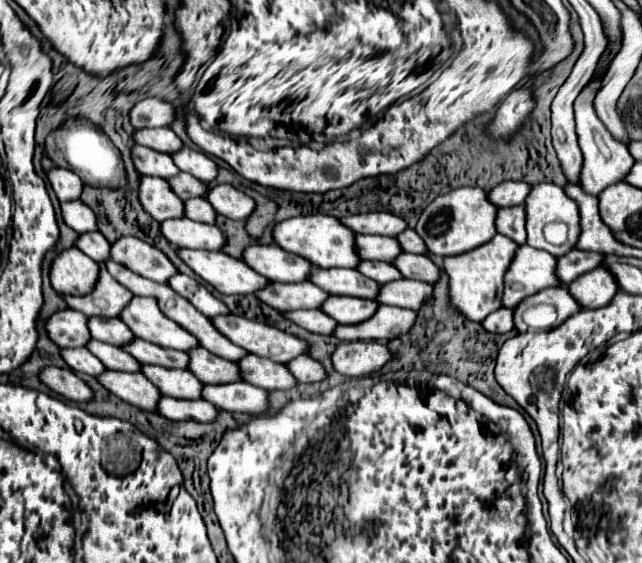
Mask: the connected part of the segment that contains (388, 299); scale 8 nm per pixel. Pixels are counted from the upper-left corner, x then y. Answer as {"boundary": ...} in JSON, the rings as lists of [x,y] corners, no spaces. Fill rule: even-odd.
{"boundary":[[[396,279],[396,281],[380,285],[376,303],[418,311],[424,299],[428,299],[428,295],[432,295],[430,283],[420,283],[414,279]]]}

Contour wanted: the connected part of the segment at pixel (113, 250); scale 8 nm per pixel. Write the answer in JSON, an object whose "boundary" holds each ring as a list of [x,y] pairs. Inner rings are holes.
{"boundary":[[[120,237],[114,241],[110,245],[110,259],[158,283],[166,283],[168,277],[176,273],[176,267],[160,249],[136,237]]]}

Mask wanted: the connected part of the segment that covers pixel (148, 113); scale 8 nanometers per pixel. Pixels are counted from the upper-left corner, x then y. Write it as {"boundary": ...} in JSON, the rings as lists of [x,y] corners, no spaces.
{"boundary":[[[156,97],[142,99],[130,109],[130,123],[136,129],[166,127],[172,123],[172,119],[174,119],[174,107]]]}

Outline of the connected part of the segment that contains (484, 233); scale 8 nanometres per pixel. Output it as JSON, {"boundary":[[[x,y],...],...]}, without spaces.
{"boundary":[[[460,187],[454,189],[438,199],[434,199],[422,213],[416,233],[422,237],[428,253],[432,257],[450,257],[460,255],[466,251],[472,251],[484,243],[488,243],[496,235],[494,219],[496,219],[496,207],[488,203],[486,191],[480,187]]]}

